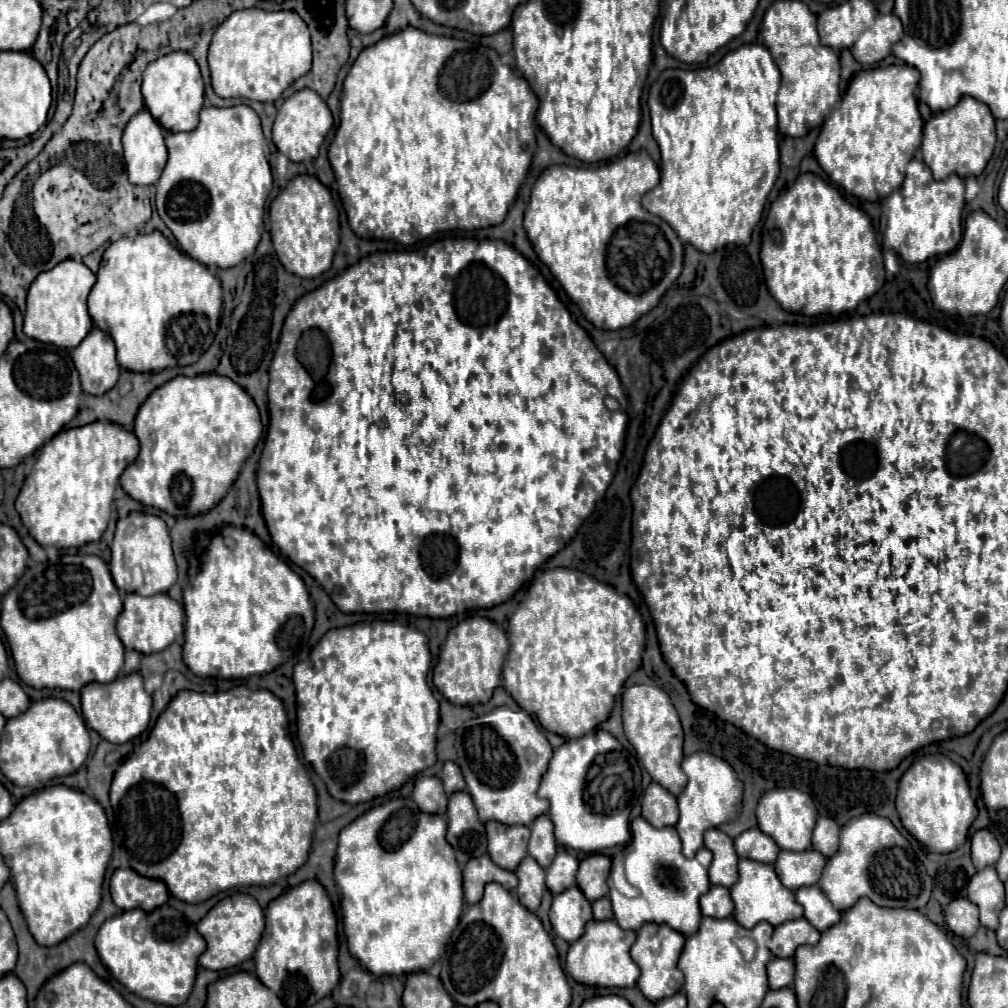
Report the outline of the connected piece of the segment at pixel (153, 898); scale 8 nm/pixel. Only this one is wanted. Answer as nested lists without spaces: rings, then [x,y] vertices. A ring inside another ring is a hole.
[[[130,867],[114,871],[110,893],[120,909],[156,909],[168,901],[168,889],[162,881],[142,877]]]

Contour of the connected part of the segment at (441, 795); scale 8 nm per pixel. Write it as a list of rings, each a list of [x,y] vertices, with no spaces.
[[[418,777],[414,783],[412,797],[420,809],[426,809],[428,813],[438,813],[442,817],[446,815],[448,795],[438,777]]]

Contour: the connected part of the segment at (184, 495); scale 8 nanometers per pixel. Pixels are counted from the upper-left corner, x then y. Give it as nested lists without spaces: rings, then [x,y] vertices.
[[[202,373],[194,377],[178,375],[150,393],[150,397],[140,405],[134,433],[140,441],[138,459],[128,465],[120,477],[122,489],[136,501],[162,509],[174,517],[190,517],[204,513],[214,507],[230,489],[246,457],[254,451],[260,435],[262,421],[254,399],[230,377],[220,377],[216,373]]]

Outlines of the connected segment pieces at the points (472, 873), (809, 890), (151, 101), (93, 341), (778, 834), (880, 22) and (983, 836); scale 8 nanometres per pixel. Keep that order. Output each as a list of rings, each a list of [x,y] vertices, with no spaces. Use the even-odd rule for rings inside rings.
[[[490,855],[472,857],[464,867],[464,899],[468,903],[478,903],[482,899],[484,885],[490,881],[500,883],[508,891],[514,891],[518,885],[514,873],[494,865],[494,861],[490,861]]]
[[[818,885],[800,887],[796,891],[796,901],[804,907],[804,917],[822,933],[834,923],[838,923],[840,913],[830,905],[830,899]]]
[[[172,51],[152,61],[142,81],[144,107],[168,131],[192,131],[198,125],[198,111],[204,103],[204,83],[196,59],[186,51]]]
[[[94,327],[76,349],[72,349],[72,361],[80,373],[84,393],[102,395],[118,381],[120,367],[116,363],[114,341],[98,327]]]
[[[772,789],[772,791],[764,793],[762,799],[758,801],[756,817],[758,817],[758,827],[766,835],[774,837],[774,841],[778,843],[780,849],[802,851],[802,849],[812,847],[810,837],[812,837],[812,831],[816,825],[816,807],[808,793],[798,791],[798,789]]]
[[[878,12],[872,19],[872,23],[858,35],[852,47],[852,55],[858,63],[864,63],[864,65],[878,63],[890,53],[892,45],[902,37],[904,37],[904,31],[902,31],[900,19],[894,13]]]
[[[980,829],[972,835],[972,863],[976,869],[984,869],[986,865],[994,865],[1000,857],[1000,843],[988,831]]]

